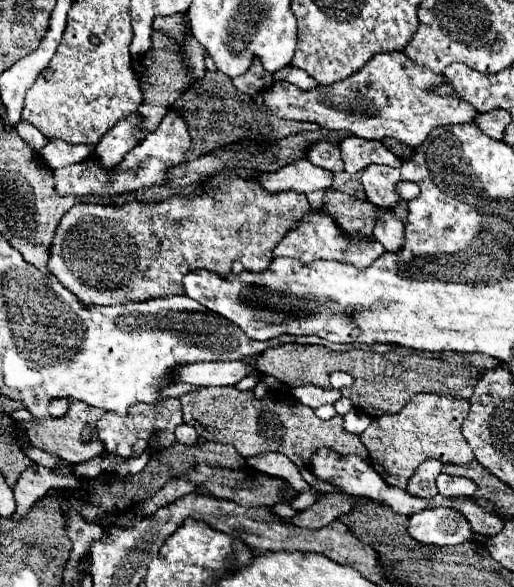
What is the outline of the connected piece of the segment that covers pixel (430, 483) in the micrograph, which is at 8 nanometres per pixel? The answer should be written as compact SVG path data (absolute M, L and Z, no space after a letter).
M432 459L421 463L414 472L414 476L408 480L406 490L420 498L432 498L438 494L436 490L436 476L441 473L443 463Z

